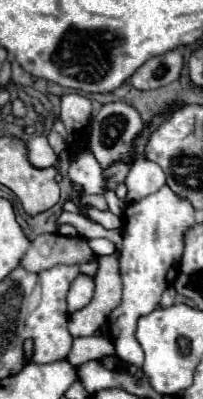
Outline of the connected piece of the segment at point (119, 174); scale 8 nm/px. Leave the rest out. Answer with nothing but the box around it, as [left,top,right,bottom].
[104,161,132,191]

